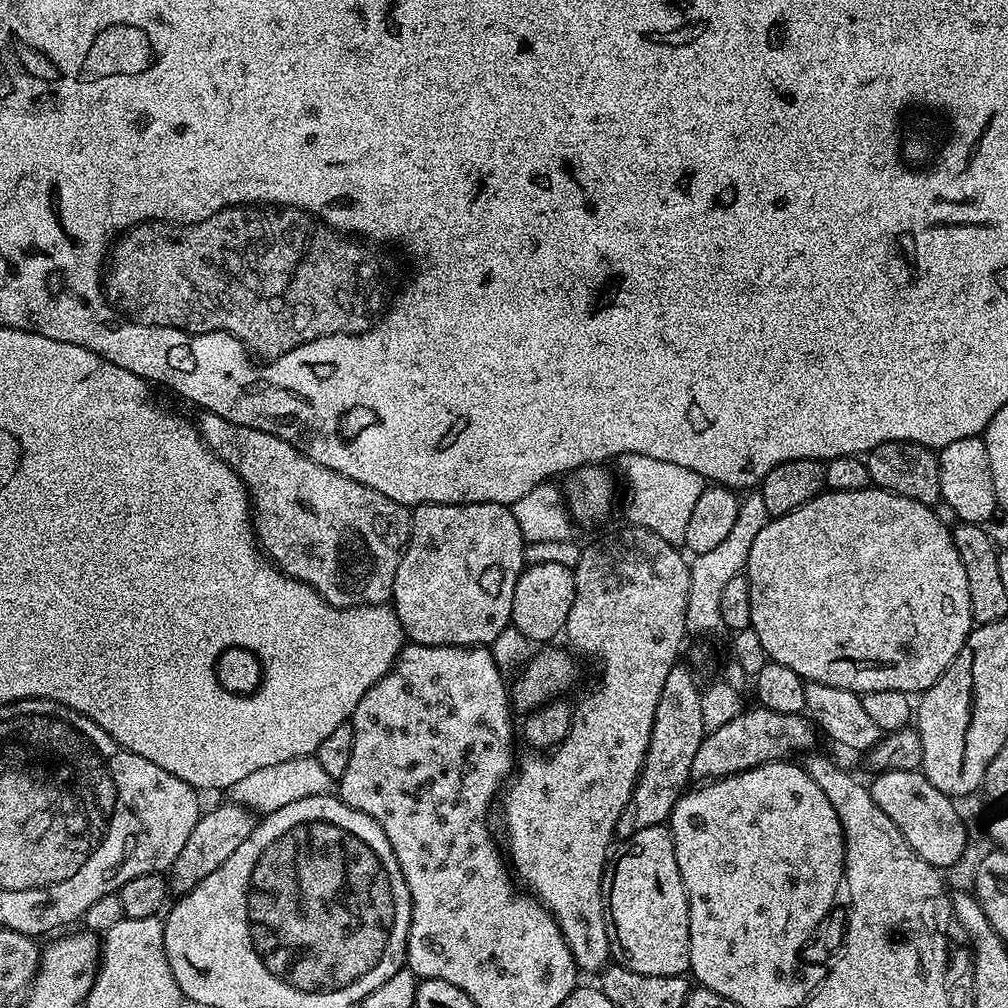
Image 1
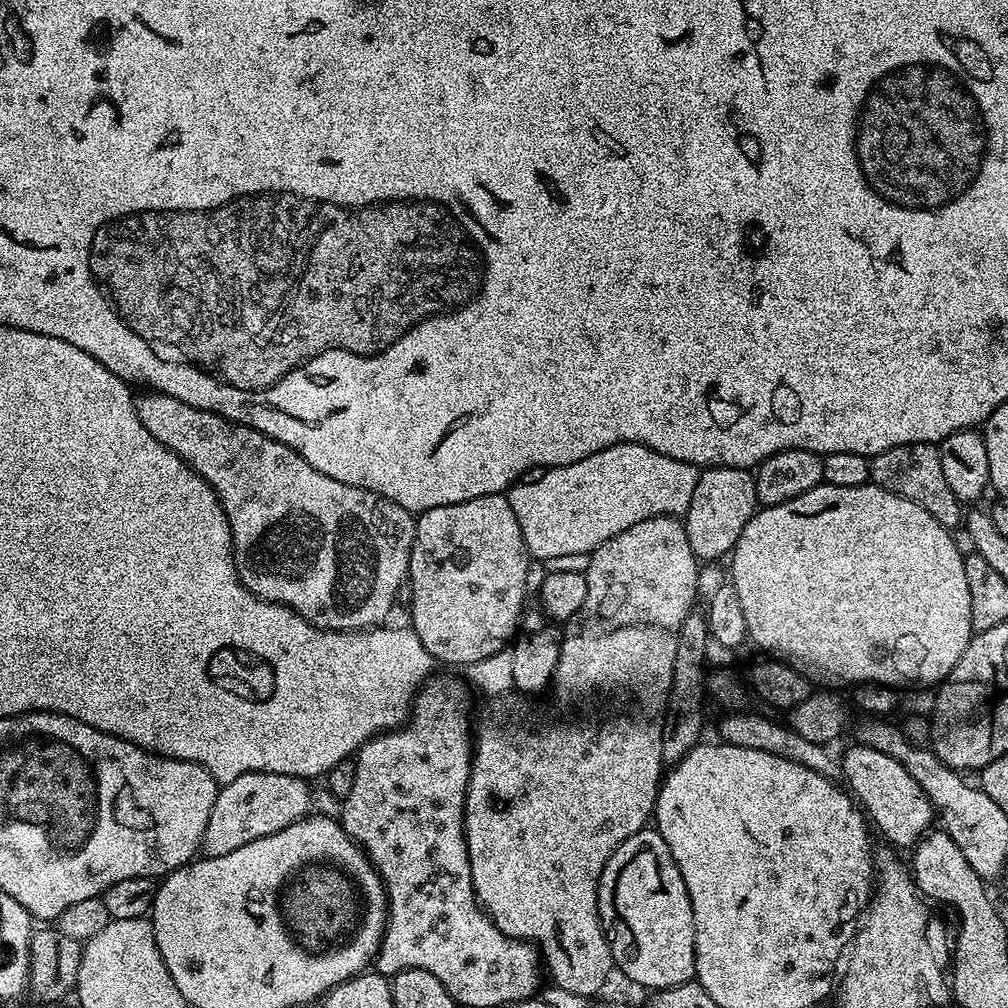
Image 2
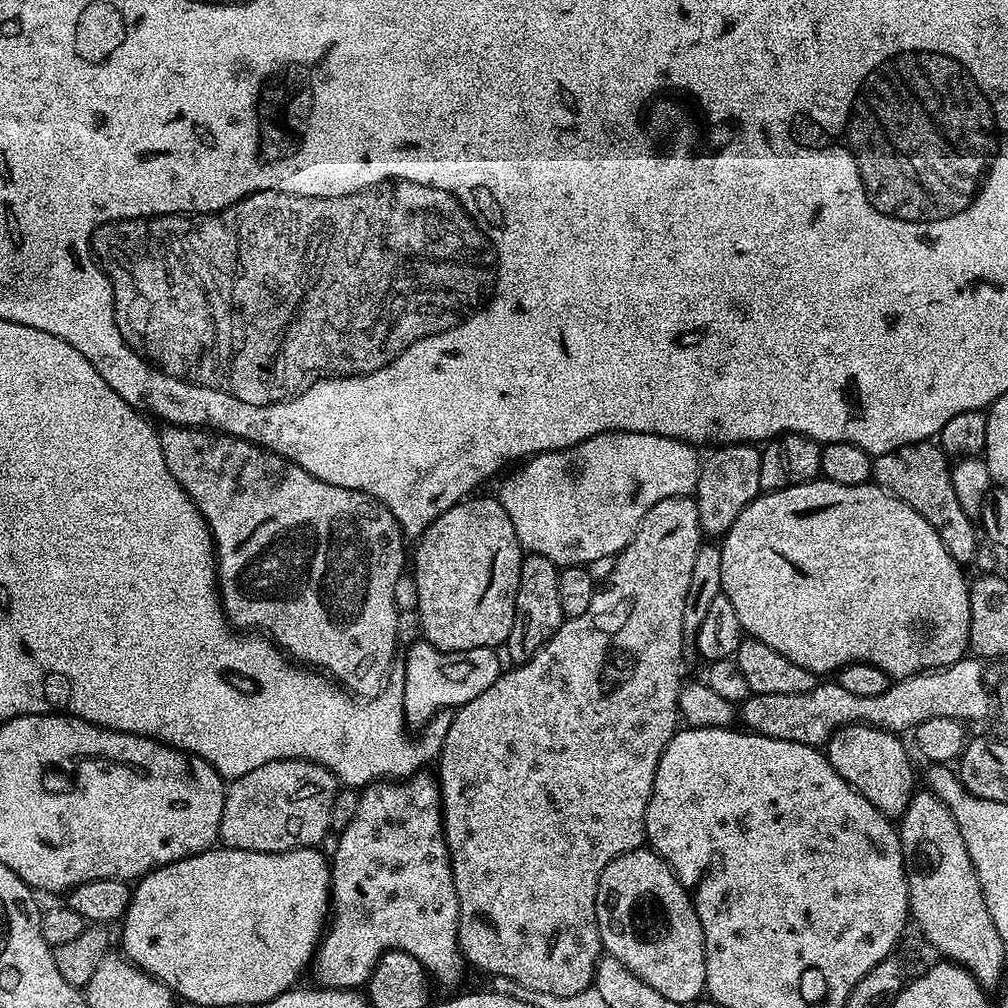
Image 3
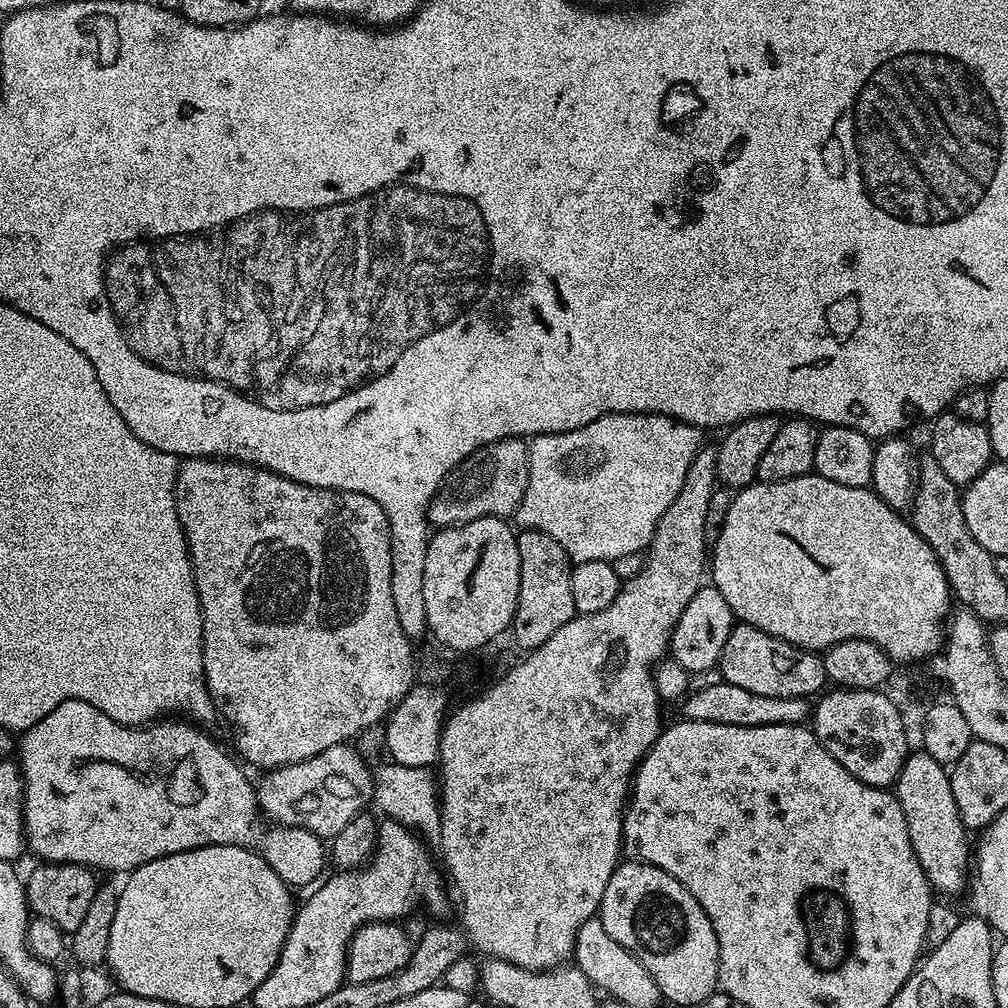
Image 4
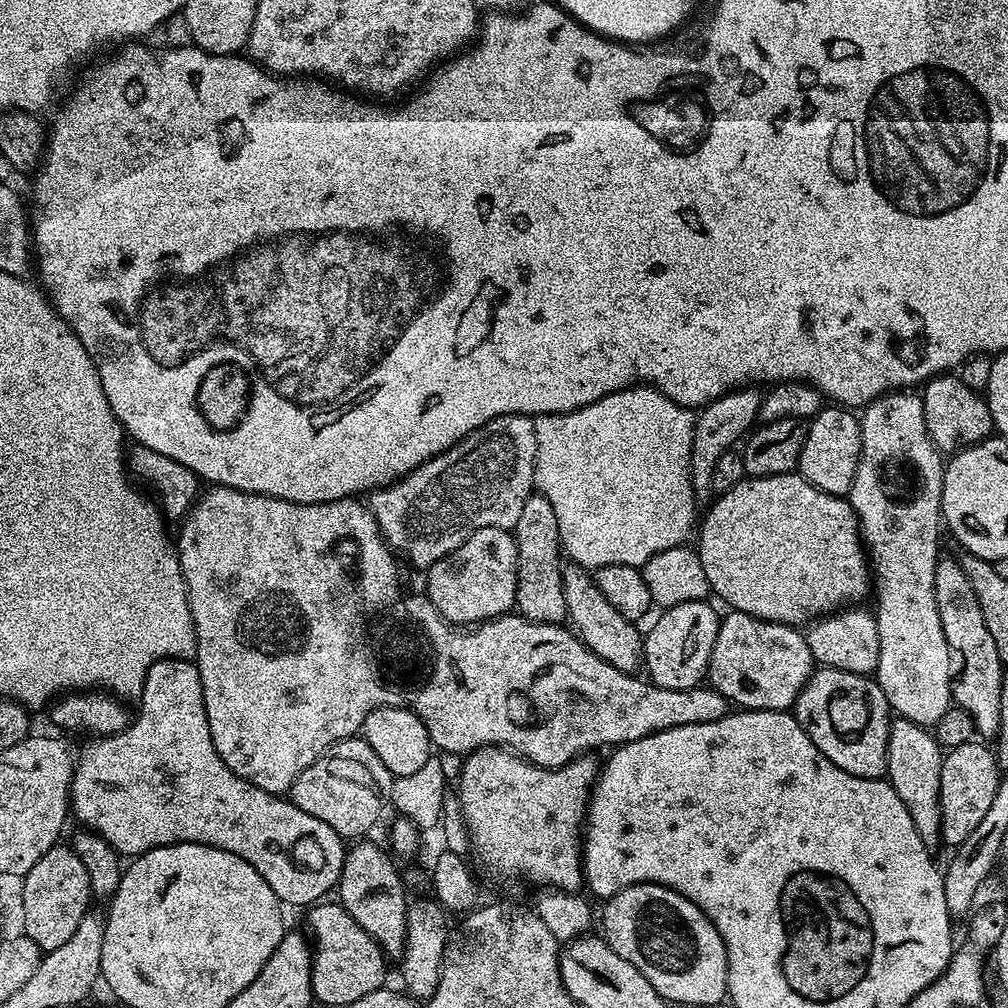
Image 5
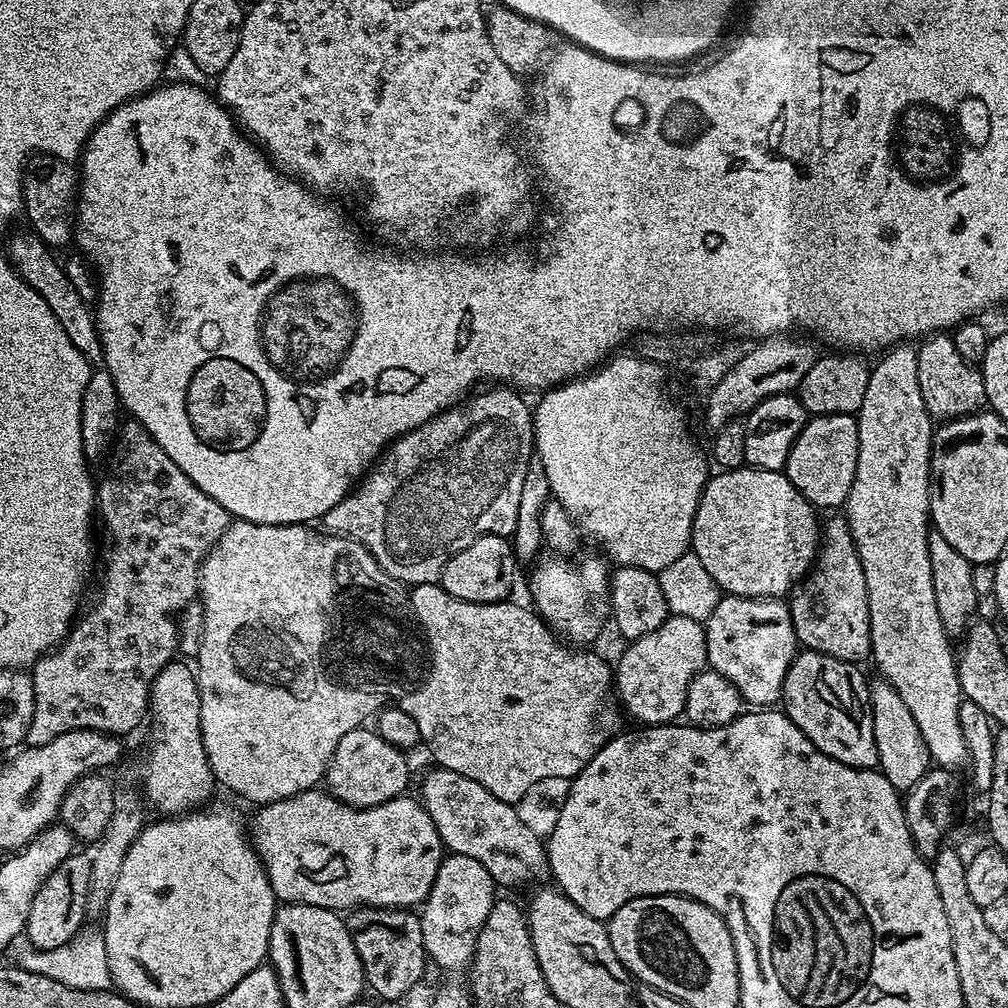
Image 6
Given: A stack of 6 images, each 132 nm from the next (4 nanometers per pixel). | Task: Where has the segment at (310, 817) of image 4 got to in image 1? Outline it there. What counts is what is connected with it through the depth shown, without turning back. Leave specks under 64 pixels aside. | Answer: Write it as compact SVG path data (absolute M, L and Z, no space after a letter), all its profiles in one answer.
M235 802L220 804L201 815L200 821L190 830L190 838L186 838L186 846L182 846L178 858L174 858L170 869L170 888L173 893L183 894L189 892L206 878L206 874L214 874L246 838L256 829L257 821L252 820L253 813L245 805Z

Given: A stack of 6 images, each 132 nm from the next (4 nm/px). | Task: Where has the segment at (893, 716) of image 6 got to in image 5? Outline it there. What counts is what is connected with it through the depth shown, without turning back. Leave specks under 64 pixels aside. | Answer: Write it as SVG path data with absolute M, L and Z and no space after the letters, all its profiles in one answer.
M899 718L892 720L888 735L888 771L886 779L893 790L902 798L902 806L910 810L914 826L929 850L941 847L940 827L940 783L942 782L942 762L945 753L935 735L925 725L915 724Z

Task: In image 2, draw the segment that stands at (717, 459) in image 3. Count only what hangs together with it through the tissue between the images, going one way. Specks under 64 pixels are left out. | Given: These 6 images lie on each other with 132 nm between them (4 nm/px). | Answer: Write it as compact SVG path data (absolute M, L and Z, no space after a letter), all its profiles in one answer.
M704 468L698 478L698 486L694 486L694 498L690 498L688 511L684 513L684 529L686 538L690 538L690 550L694 550L697 561L720 562L731 553L738 542L746 522L758 511L756 499L756 477L746 468Z

